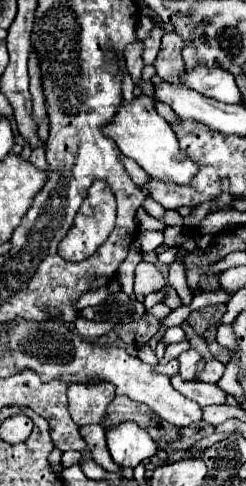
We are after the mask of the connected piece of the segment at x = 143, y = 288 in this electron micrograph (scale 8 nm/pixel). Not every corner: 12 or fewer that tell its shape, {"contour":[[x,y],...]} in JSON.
{"contour":[[154,264],[136,266],[134,294],[160,290],[166,280]]}

